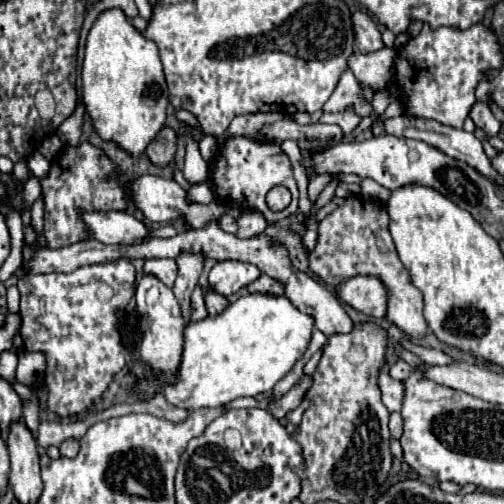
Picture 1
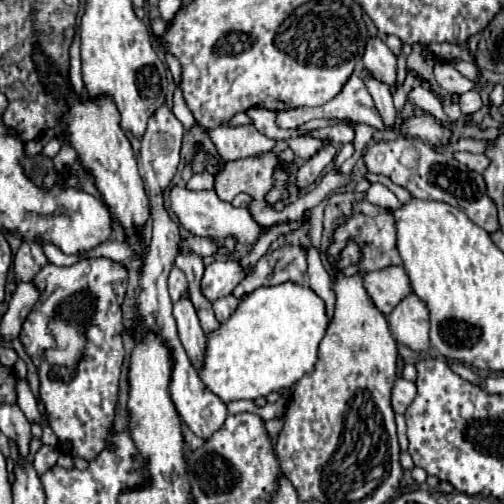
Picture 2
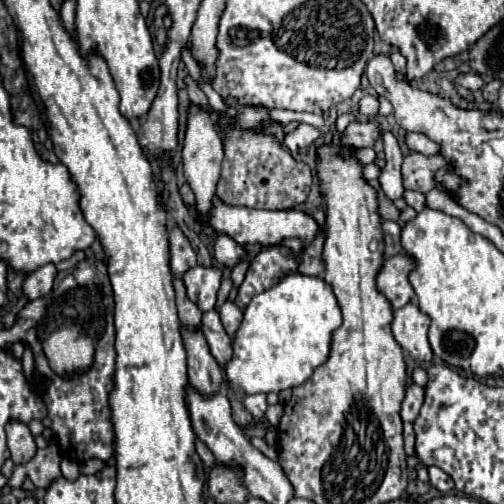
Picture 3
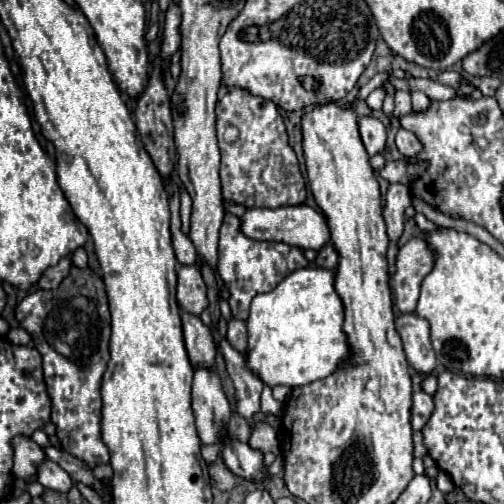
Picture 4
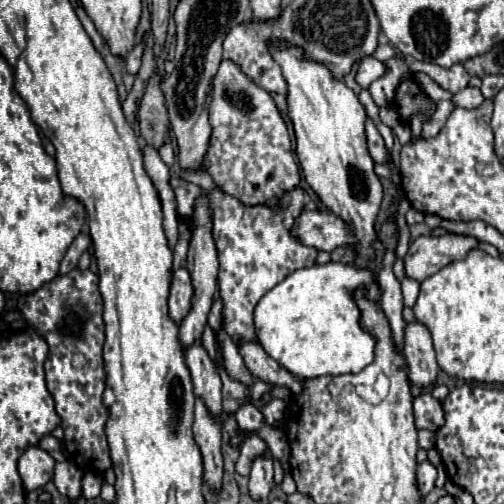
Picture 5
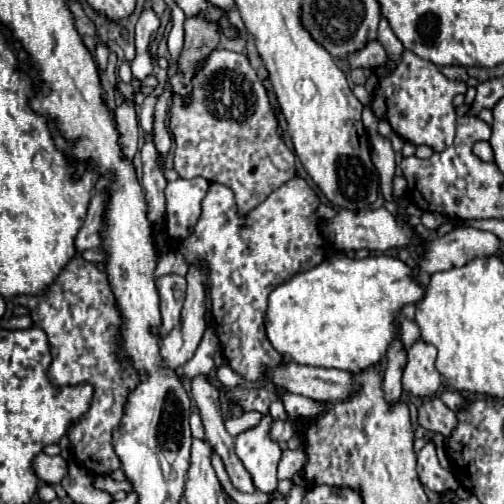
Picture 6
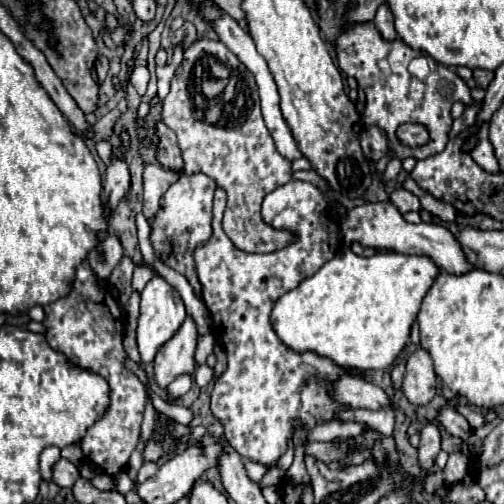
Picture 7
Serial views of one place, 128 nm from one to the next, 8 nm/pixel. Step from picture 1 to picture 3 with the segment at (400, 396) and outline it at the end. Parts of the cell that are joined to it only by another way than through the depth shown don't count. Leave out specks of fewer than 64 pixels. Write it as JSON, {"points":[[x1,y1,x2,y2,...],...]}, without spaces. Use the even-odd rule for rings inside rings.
{"points":[[410,384,406,390,406,398,402,402,402,420,404,422,414,422,420,408,424,404,424,388]]}

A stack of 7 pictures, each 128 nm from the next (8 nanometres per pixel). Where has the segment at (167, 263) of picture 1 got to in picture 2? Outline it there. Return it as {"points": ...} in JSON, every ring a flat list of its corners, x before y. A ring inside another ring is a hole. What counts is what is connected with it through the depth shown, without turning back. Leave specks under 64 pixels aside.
{"points":[[176,266,170,270,170,276,168,276,168,292,170,292,172,302,176,302,188,294,188,280,186,280,184,272,178,270]]}

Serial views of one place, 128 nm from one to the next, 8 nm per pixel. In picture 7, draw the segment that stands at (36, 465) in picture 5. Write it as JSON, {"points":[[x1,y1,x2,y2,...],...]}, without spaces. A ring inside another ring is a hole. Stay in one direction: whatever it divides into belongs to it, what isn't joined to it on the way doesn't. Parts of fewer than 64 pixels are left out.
{"points":[[60,458,60,462,54,466,54,484,58,484,60,488,72,488,78,478,80,470,72,462]]}

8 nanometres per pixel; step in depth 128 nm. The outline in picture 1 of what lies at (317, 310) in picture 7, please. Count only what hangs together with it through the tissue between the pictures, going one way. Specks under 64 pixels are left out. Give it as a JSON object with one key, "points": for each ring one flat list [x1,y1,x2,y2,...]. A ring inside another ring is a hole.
{"points":[[246,294,232,302,222,314,190,322,184,328,184,356,178,384,158,386,158,378,144,378,144,364,134,364,138,392,148,400,154,392,164,392,168,402,192,408,216,408,240,396,258,396,274,388,294,364,304,356,314,330,312,316,300,312,284,294]]}

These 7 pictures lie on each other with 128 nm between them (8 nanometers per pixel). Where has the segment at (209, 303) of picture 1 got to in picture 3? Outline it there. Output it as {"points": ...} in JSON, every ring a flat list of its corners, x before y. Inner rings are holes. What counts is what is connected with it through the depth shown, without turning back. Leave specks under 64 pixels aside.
{"points":[[224,302,224,306,220,308,220,320,222,320,228,336,232,338,236,334,236,328,242,322,242,312,234,302]]}

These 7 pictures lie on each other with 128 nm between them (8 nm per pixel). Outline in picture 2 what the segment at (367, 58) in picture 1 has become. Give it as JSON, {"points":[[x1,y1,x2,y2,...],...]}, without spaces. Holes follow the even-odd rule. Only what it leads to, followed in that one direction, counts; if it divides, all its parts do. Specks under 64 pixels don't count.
{"points":[[366,72,364,82,366,82,366,88,368,88,370,96,374,98,374,104,376,104,376,108,378,108,382,120,384,120,384,126,386,126,388,130,392,130,394,118,396,118,396,108,394,108,392,94,390,94,388,86,382,84,382,82,378,82,378,80,374,80,368,72]]}

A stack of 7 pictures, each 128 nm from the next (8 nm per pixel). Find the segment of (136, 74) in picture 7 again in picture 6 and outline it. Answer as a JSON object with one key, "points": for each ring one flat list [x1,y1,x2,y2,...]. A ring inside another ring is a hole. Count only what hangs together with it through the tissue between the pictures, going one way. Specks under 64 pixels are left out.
{"points":[[148,94,142,108,140,108,140,126,142,130,146,132,146,140,150,138,150,132,152,132,152,114,154,114,154,106,156,106,156,100,158,96,156,94]]}

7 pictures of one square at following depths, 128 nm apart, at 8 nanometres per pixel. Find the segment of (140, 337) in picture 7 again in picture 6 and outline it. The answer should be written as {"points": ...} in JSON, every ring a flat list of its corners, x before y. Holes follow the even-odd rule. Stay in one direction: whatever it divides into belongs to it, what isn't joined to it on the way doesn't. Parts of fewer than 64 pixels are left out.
{"points":[[168,274,156,278,156,290,160,296,160,326,152,328,158,336,166,336,176,324,180,324,180,312,186,296,186,278,178,274]]}

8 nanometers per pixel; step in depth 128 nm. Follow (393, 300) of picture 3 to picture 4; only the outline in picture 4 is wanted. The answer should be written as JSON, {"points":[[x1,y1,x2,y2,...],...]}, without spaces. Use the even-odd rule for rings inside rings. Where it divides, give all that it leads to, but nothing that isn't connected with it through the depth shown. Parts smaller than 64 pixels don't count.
{"points":[[424,238,408,240,398,252,396,274,390,278,394,302,402,314,412,314,416,310,420,284,428,272,432,272,432,252,428,252,428,242]]}

